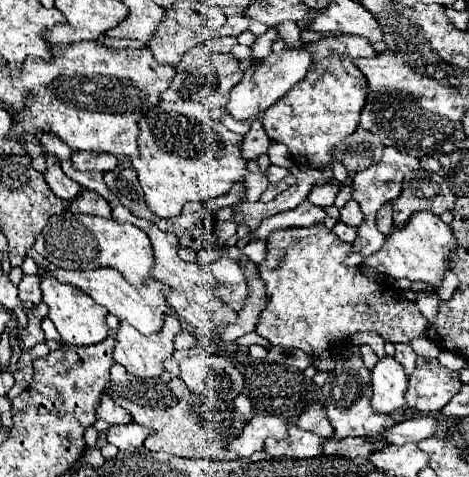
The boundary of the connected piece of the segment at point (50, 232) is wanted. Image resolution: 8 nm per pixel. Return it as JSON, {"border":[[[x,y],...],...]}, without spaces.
{"border":[[[71,212],[51,216],[49,224],[35,238],[33,250],[37,250],[53,266],[63,266],[69,270],[79,270],[79,268],[91,270],[91,268],[113,266],[135,288],[145,286],[145,280],[151,276],[151,266],[153,266],[151,242],[143,230],[135,228],[133,224],[117,224],[111,218],[105,220],[99,216],[85,216]]]}

